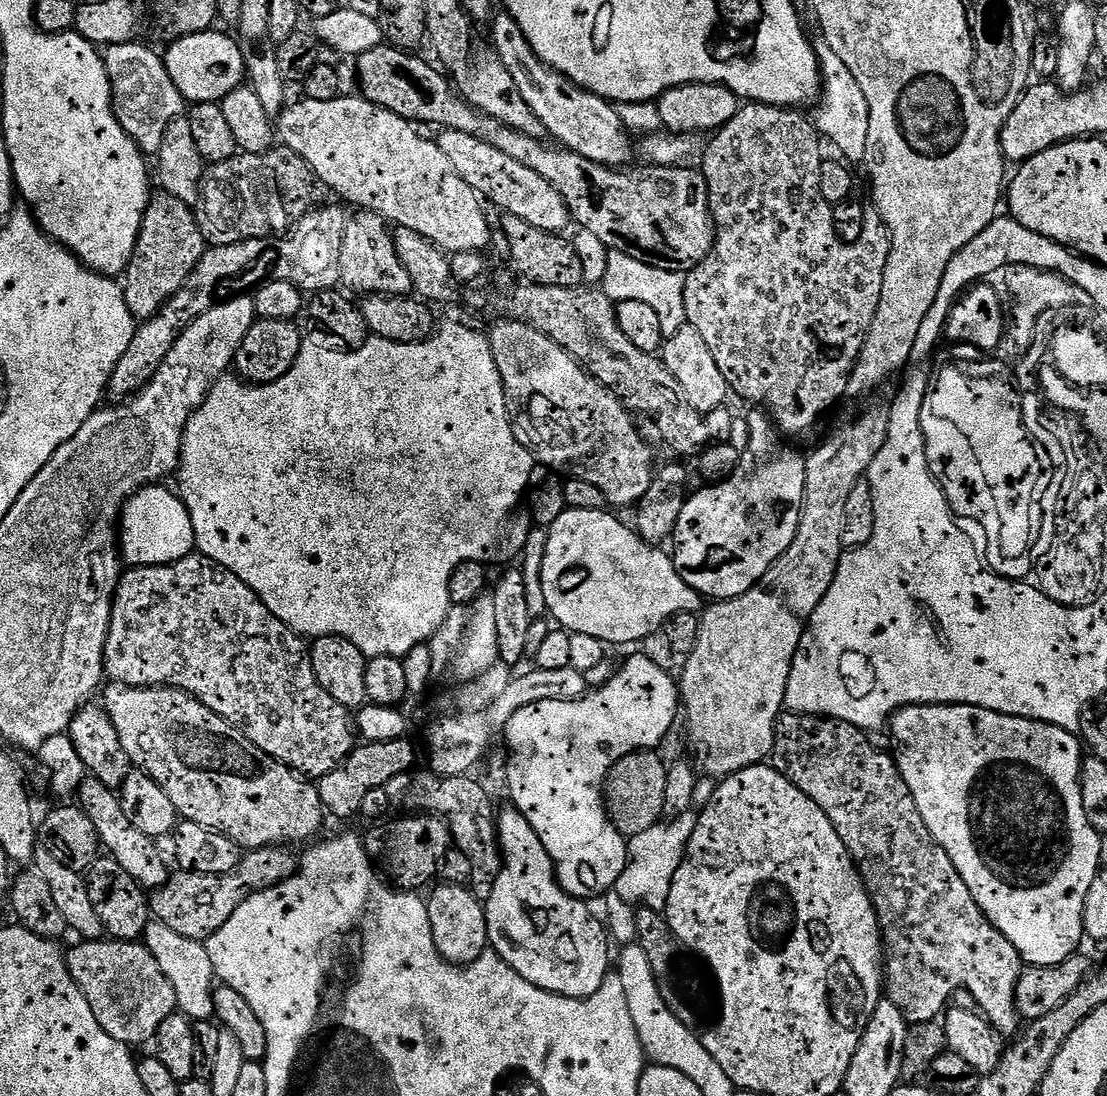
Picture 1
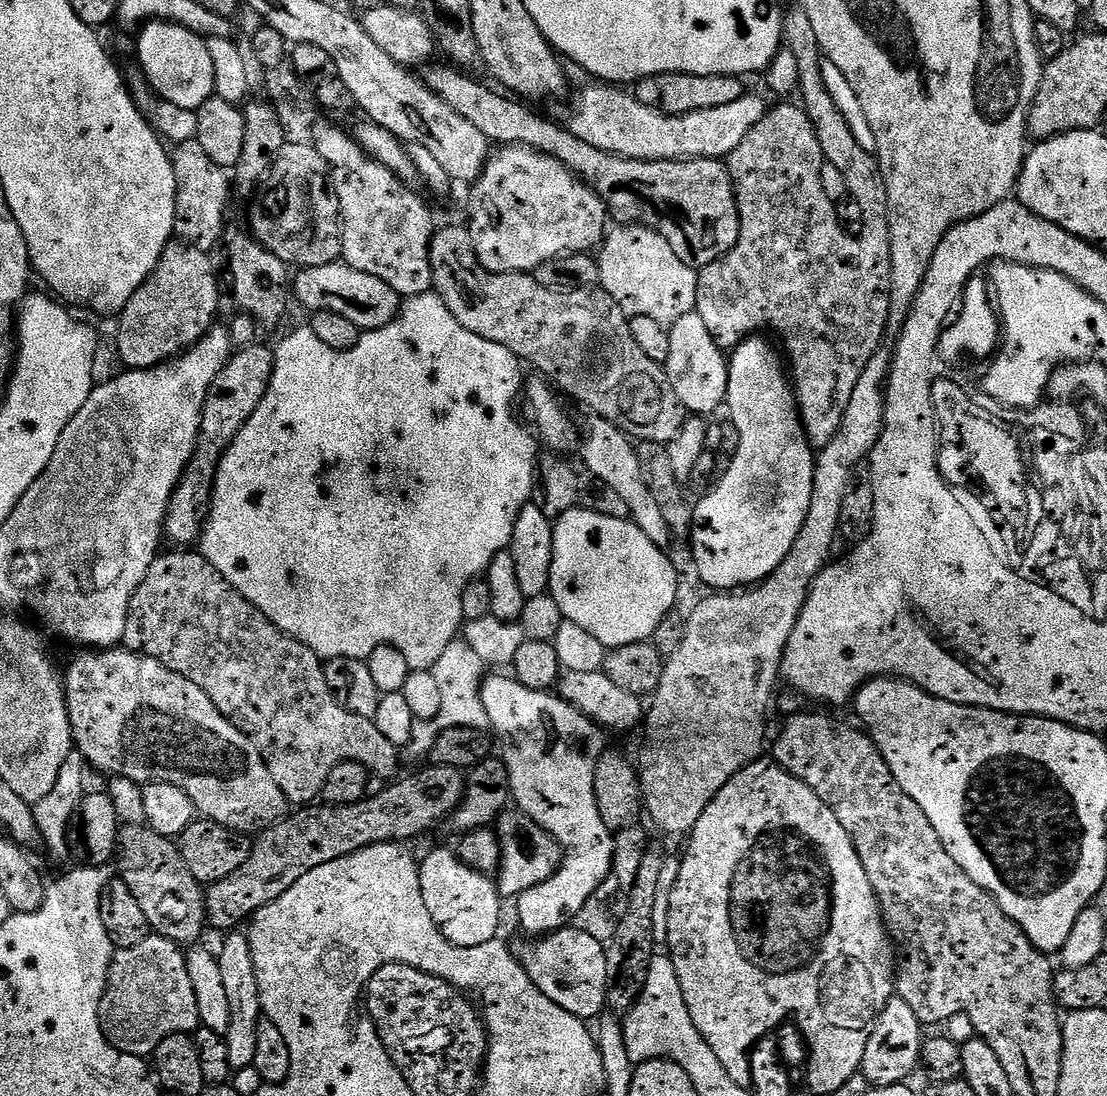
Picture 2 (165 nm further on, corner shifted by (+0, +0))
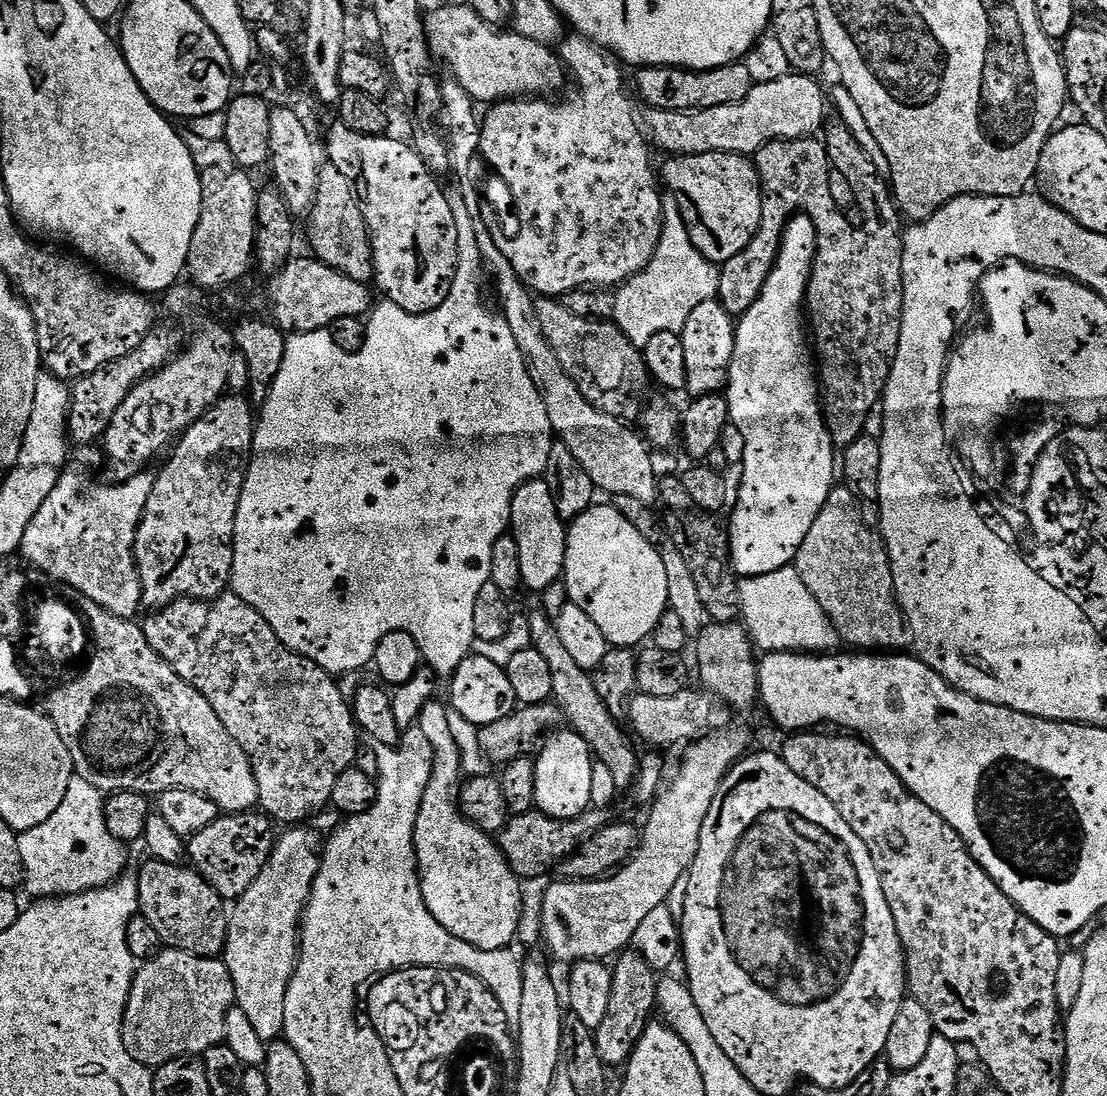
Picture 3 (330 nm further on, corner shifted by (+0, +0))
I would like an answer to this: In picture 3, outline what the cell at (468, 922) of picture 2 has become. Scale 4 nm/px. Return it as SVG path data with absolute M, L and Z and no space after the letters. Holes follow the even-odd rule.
M432 698L419 709L418 727L433 750L432 777L424 787L420 809L414 826L416 867L420 873L422 898L454 938L470 942L482 950L509 947L520 928L521 877L512 873L499 843L479 824L464 817L460 811L460 748L448 725L450 712Z

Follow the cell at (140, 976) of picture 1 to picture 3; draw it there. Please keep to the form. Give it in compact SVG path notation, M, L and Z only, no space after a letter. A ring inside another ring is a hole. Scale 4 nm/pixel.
M165 947L141 964L144 965L135 969L132 978L122 1022L122 1042L134 1059L155 1070L175 1056L200 1056L210 1046L225 1043L226 1014L235 1005L236 995L230 970L226 970L223 959Z

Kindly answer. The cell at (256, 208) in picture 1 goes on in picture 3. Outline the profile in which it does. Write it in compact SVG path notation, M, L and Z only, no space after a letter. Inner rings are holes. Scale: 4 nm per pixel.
M325 163L320 169L316 196L312 199L312 206L306 213L306 219L308 219L308 244L312 247L311 255L315 259L363 284L368 284L373 279L372 240L368 237L368 227L360 209L360 201L352 181L348 180L346 174L342 174L342 170L338 170L333 164Z

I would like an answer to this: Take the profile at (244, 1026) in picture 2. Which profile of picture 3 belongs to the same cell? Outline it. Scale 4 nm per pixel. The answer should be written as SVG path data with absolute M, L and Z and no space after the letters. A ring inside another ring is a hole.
M292 826L284 830L281 836L279 833L266 866L258 874L258 878L254 878L250 890L246 890L246 894L242 894L227 913L228 932L225 934L222 959L234 982L235 1007L246 1014L246 1019L254 1026L258 1038L265 1042L277 1039L284 1030L284 1003L292 971L296 969L300 922L312 893L312 883L320 869L322 838L320 840L314 829L304 827L308 826Z

